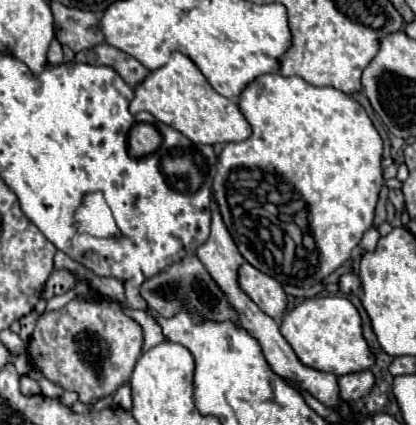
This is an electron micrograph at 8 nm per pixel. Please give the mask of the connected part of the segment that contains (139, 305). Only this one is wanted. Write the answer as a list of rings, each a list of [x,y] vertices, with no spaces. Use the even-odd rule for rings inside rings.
[[[137,275],[137,277],[129,279],[129,281],[125,281],[125,297],[127,297],[127,303],[129,303],[133,309],[145,309],[145,301],[143,301],[141,295],[139,295],[139,287],[141,287],[143,279],[145,279],[145,277]]]

